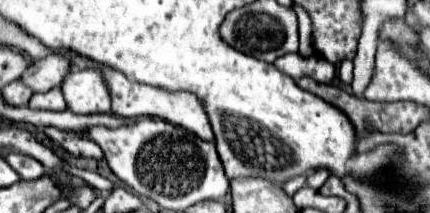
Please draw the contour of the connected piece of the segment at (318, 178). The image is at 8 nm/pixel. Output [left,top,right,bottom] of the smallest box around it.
[308,169,330,189]

